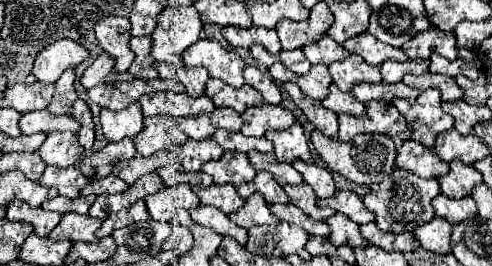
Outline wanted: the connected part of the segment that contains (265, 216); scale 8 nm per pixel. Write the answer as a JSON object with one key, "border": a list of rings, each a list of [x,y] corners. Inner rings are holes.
{"border":[[[253,193],[253,195],[245,201],[245,205],[243,205],[239,211],[235,211],[235,213],[229,215],[229,219],[231,219],[235,225],[245,227],[245,229],[251,229],[251,227],[255,227],[255,225],[271,225],[271,223],[277,223],[277,221],[279,221],[279,219],[269,211],[269,207],[267,207],[263,195],[259,195],[259,193]]]}

